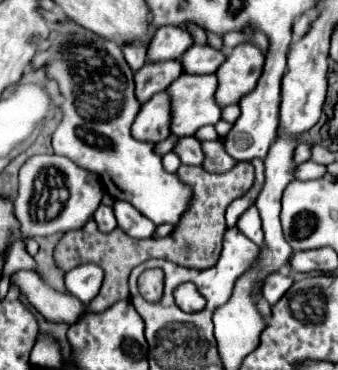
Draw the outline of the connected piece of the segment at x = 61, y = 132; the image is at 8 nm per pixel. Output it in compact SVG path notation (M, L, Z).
M66 20L52 38L50 50L48 78L58 82L64 96L64 118L52 136L54 154L70 158L88 172L96 172L114 200L130 202L156 226L176 224L190 206L192 188L178 174L164 170L162 156L154 152L154 144L136 140L130 134L140 102L136 100L134 74L124 60L122 48Z

